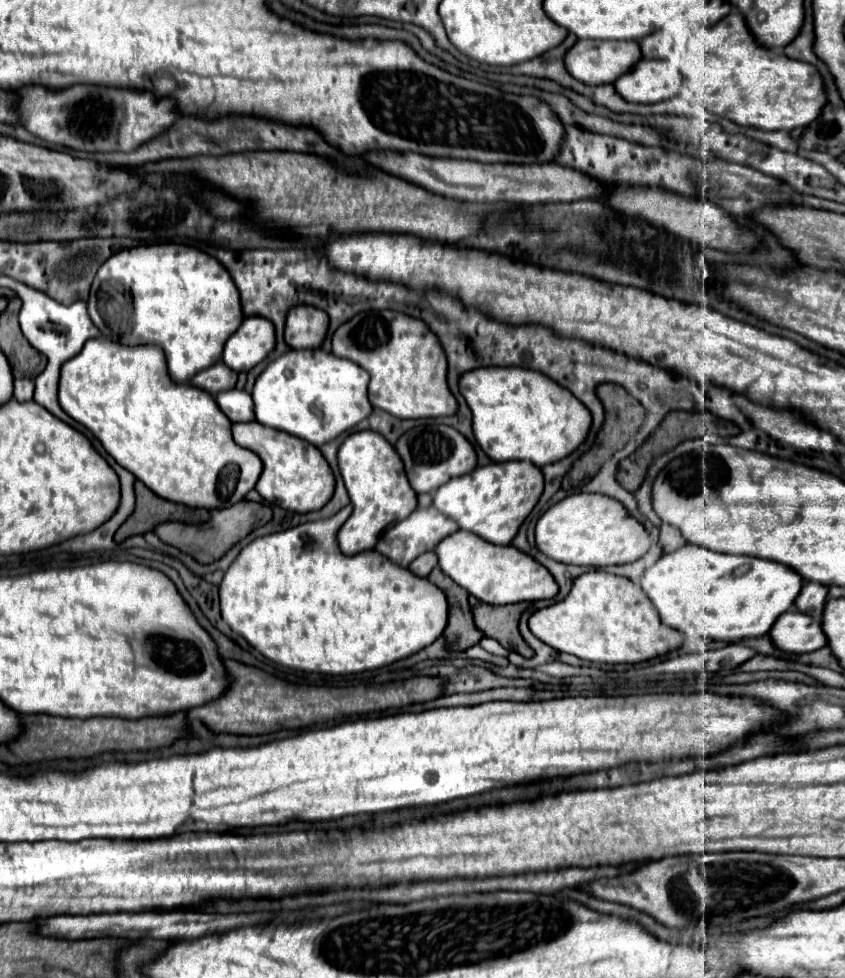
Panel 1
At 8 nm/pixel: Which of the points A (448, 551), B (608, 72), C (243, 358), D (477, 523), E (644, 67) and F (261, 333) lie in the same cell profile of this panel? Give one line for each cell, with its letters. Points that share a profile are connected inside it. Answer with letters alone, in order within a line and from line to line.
A
B
C F
D
E

